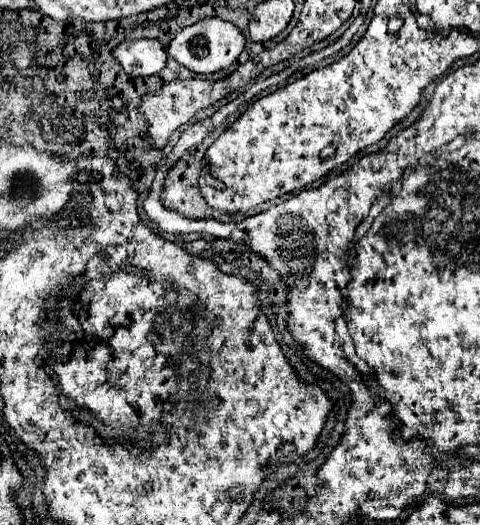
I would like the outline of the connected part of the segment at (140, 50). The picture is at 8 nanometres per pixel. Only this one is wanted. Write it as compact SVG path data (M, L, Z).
M129 40L113 48L113 58L131 76L153 76L167 64L167 52L159 40Z

